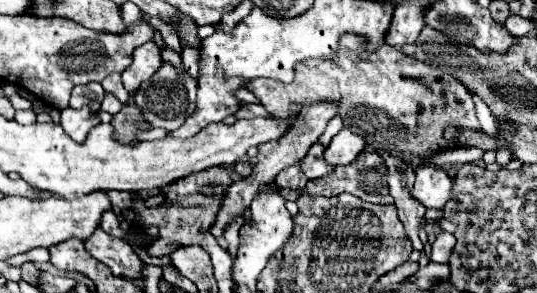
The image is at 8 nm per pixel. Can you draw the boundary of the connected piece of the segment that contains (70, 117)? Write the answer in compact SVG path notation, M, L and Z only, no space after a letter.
M65 108L65 110L61 110L59 124L69 138L73 138L75 142L83 142L89 128L99 124L99 118L97 118L97 114L91 114L89 108L79 108L79 110Z

